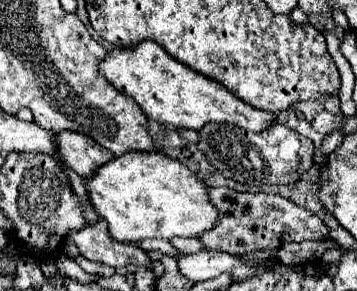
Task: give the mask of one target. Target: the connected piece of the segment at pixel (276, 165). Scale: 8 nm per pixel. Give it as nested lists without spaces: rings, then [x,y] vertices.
[[[209,123],[199,129],[197,147],[205,153],[207,161],[223,177],[249,185],[295,183],[301,177],[301,173],[305,173],[313,165],[313,151],[315,151],[311,139],[299,135],[297,131],[281,123],[273,123],[259,133],[249,133],[235,125]]]

